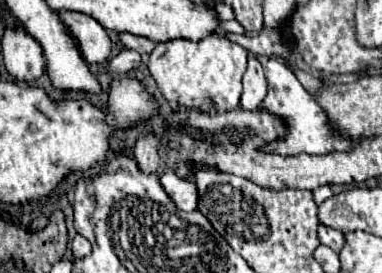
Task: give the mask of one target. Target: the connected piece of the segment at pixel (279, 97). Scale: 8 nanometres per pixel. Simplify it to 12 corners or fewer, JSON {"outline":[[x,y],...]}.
{"outline":[[282,61],[264,64],[262,109],[288,135],[266,145],[282,155],[352,149]]}

